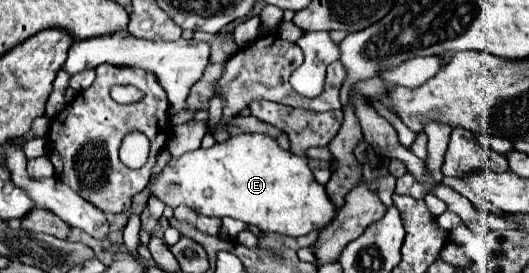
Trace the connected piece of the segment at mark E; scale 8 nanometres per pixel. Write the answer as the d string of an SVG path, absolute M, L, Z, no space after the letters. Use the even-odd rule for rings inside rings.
M240 134L232 136L226 142L214 144L204 150L198 148L194 152L186 152L182 158L172 158L164 172L150 184L152 194L162 198L168 206L176 208L180 204L190 206L204 216L214 218L236 218L246 224L258 226L262 232L276 232L284 236L304 236L312 230L322 230L336 216L336 206L326 194L326 188L316 182L312 170L308 168L306 156L296 156L278 146L278 142L264 134Z

